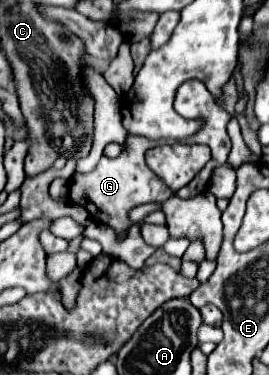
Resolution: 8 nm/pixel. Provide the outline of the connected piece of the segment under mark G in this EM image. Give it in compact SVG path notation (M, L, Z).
M127 135L127 143L121 151L119 157L101 157L97 167L89 173L79 173L75 171L71 181L69 181L69 201L75 205L85 207L95 221L105 223L107 227L115 229L117 239L131 227L129 211L141 203L149 201L165 201L171 197L171 189L145 165L145 151L153 149L163 143L173 143L173 139L141 139Z

